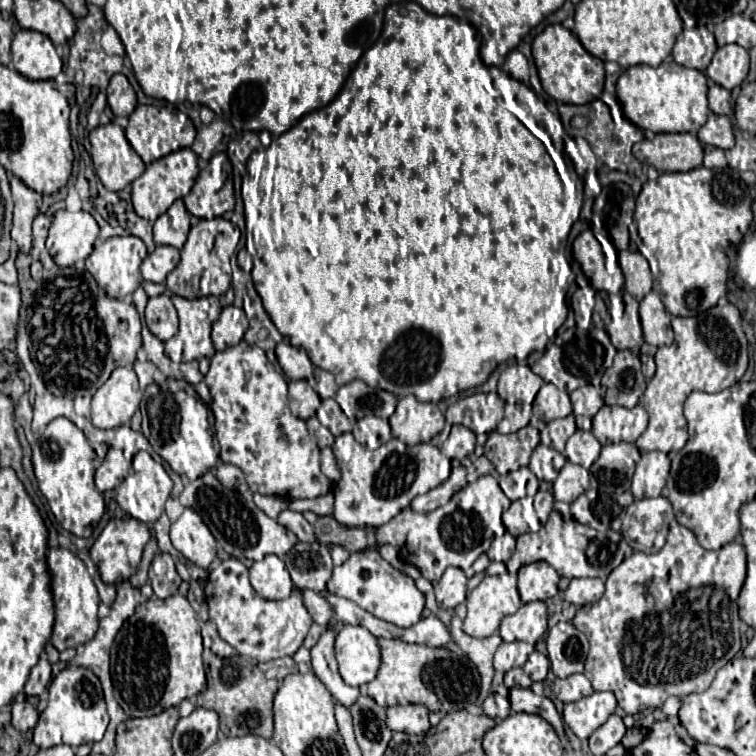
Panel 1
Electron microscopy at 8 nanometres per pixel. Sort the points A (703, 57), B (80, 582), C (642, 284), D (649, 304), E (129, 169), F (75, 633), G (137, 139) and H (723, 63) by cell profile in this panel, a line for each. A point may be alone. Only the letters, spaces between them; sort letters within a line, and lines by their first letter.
A
B F
C
D
E
G
H

